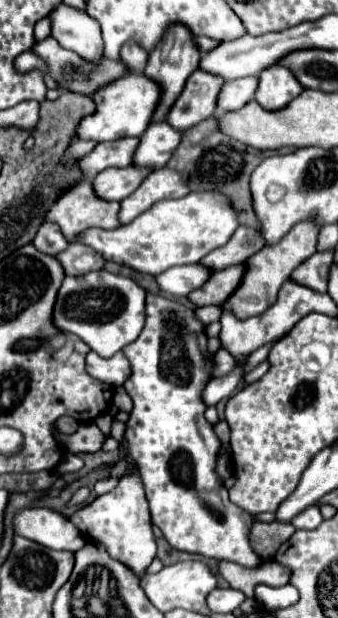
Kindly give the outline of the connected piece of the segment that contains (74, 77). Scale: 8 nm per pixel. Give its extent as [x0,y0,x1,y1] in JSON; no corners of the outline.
[34,36,128,96]

